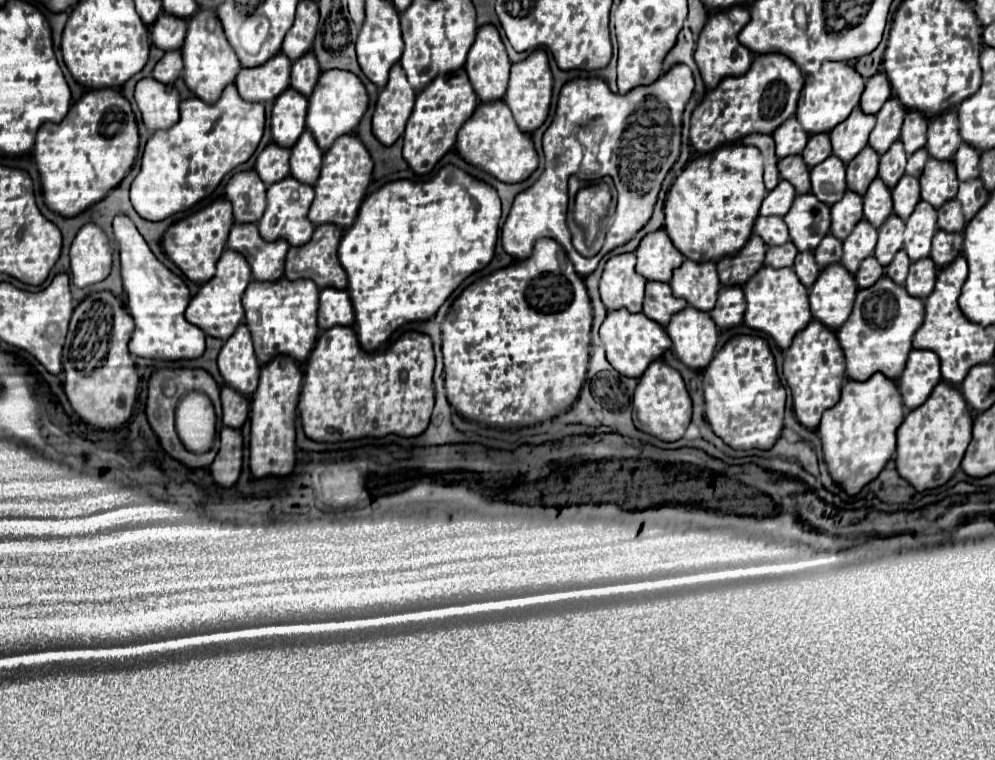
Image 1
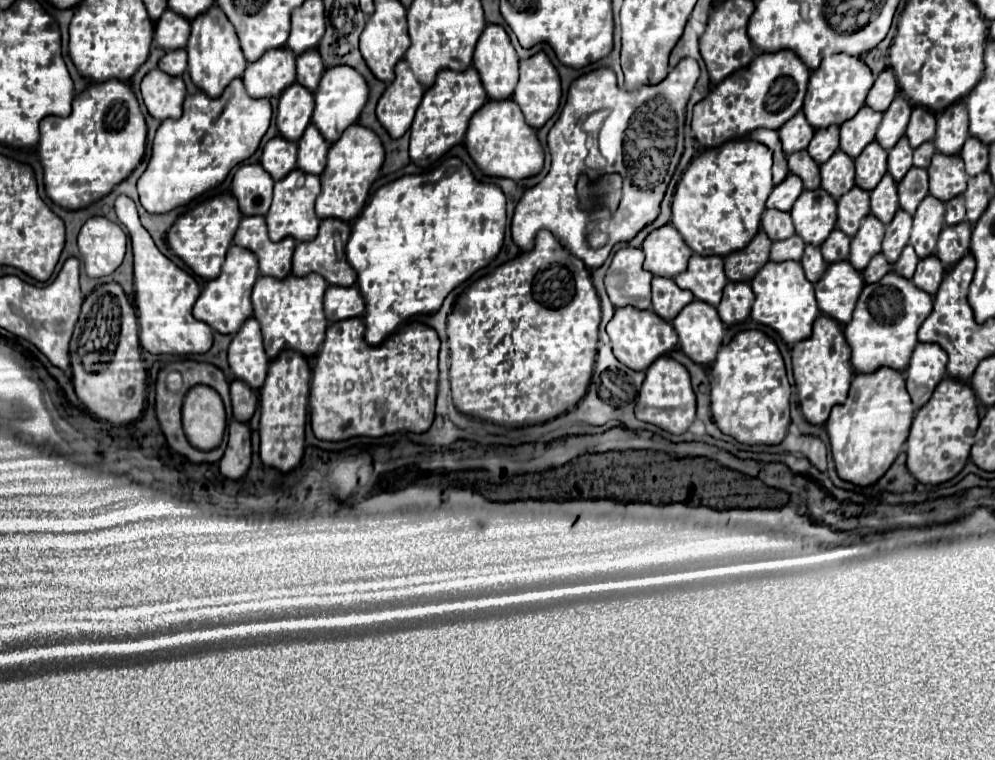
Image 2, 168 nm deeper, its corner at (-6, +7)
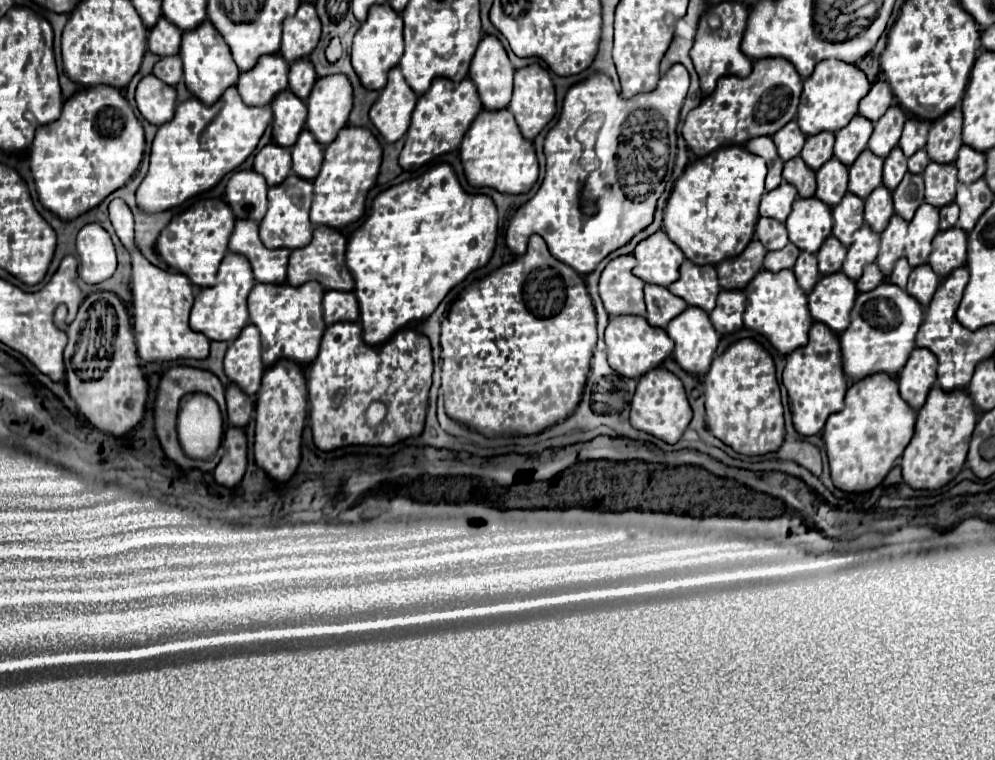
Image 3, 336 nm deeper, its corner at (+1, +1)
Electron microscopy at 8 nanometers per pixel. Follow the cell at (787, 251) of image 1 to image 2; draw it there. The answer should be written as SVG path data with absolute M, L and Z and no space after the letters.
M795 234L787 240L773 242L771 246L771 260L773 262L785 262L785 260L801 260L805 250L805 242Z

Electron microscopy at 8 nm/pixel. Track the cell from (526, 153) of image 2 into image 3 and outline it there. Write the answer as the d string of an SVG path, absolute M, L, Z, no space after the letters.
M482 110L476 116L462 140L460 160L468 184L476 188L488 186L502 194L524 194L538 180L538 160L534 146L520 134L514 116L508 110Z

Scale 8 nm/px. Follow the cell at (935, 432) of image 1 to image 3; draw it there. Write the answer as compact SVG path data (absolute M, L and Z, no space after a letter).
M934 386L928 394L926 404L918 412L916 432L902 454L900 466L904 482L916 490L936 490L954 480L964 466L974 426L976 412L972 398L962 390L944 392L940 386Z

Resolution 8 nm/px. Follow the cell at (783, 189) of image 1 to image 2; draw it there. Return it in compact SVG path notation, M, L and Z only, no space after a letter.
M789 174L781 184L777 184L767 200L767 208L775 208L775 210L783 210L789 212L793 202L799 198L799 194L803 192L803 182L799 180L799 176Z

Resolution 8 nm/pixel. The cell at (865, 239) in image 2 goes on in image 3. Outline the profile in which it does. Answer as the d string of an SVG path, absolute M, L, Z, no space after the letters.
M862 226L860 230L856 230L854 234L854 242L848 248L848 256L844 260L842 272L850 278L850 280L858 280L864 266L872 264L876 260L880 248L880 236L876 232L870 230L870 226Z

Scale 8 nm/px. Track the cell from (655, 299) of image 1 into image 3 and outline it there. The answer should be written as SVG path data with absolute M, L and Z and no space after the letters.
M654 284L644 286L644 300L648 308L646 320L650 326L658 326L658 328L666 328L668 322L676 318L680 312L684 312L688 306L682 298L668 292L668 288Z

